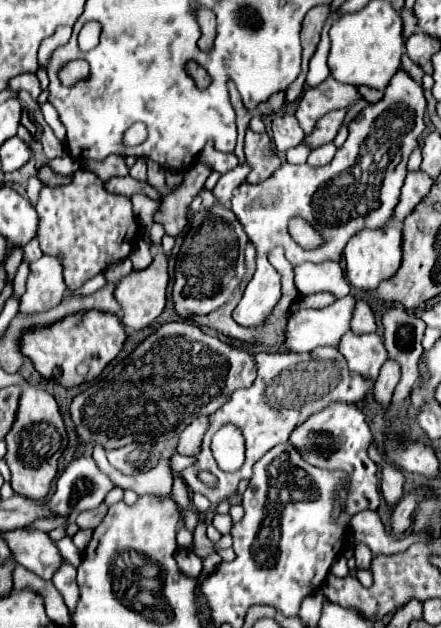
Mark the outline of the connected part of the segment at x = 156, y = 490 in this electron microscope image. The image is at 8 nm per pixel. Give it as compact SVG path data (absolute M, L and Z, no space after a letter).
M172 438L166 442L164 450L162 450L162 458L158 462L158 466L154 470L148 472L140 472L136 476L124 476L118 470L114 470L106 457L106 450L96 442L92 442L92 458L96 460L96 464L102 468L102 472L106 472L112 482L124 490L134 490L138 496L144 494L152 494L156 498L172 498L172 470L170 470L170 460L176 454L176 446L178 446L178 438Z

